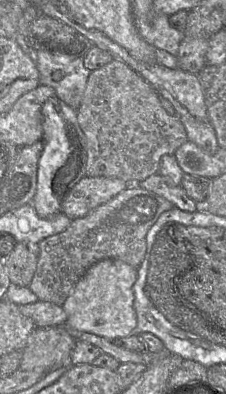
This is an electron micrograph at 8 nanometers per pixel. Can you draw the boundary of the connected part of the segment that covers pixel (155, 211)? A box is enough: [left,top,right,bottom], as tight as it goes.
[28,185,173,306]

